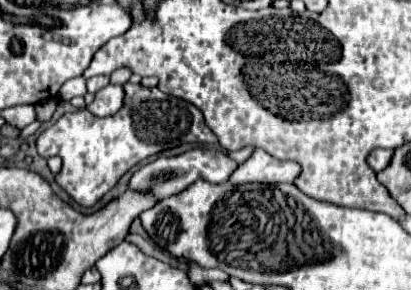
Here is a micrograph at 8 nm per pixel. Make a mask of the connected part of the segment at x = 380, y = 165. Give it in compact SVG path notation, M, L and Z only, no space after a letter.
M373 149L367 157L367 163L375 173L379 173L381 169L385 169L385 165L389 165L391 155L393 155L391 149Z

